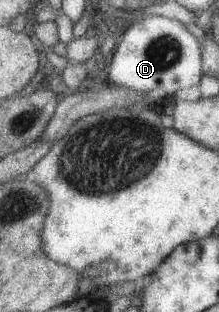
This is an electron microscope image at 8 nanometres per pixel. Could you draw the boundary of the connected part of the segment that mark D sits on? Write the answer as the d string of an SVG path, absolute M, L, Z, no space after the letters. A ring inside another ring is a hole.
M141 16L119 36L111 57L107 82L124 85L138 94L149 94L153 99L174 95L178 89L198 85L202 76L200 39L195 38L181 22L165 16Z

